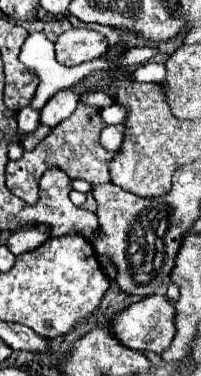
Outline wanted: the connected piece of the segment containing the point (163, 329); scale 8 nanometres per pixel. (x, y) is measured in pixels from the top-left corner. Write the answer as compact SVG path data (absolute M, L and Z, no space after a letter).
M151 295L139 303L133 303L131 307L127 307L125 311L121 311L113 321L111 321L111 333L121 339L121 343L129 349L135 351L155 351L155 353L163 353L167 351L167 347L171 345L171 339L175 335L175 307L171 301L167 301L167 297L161 295Z

